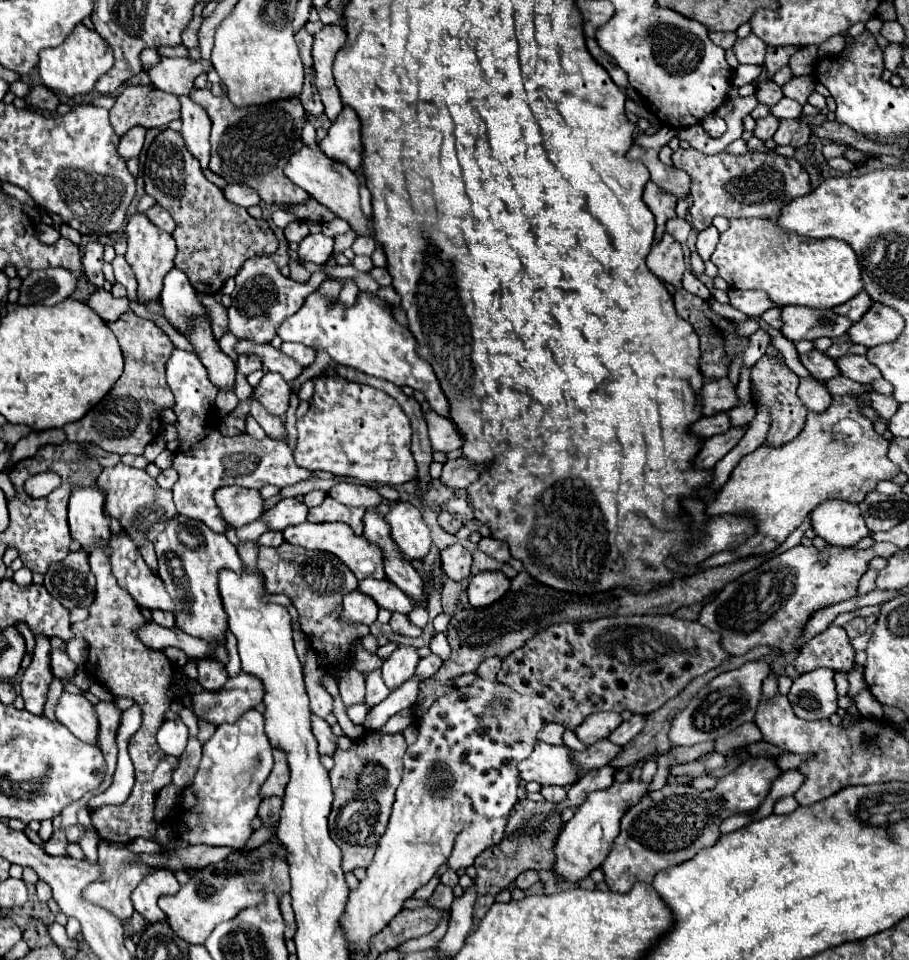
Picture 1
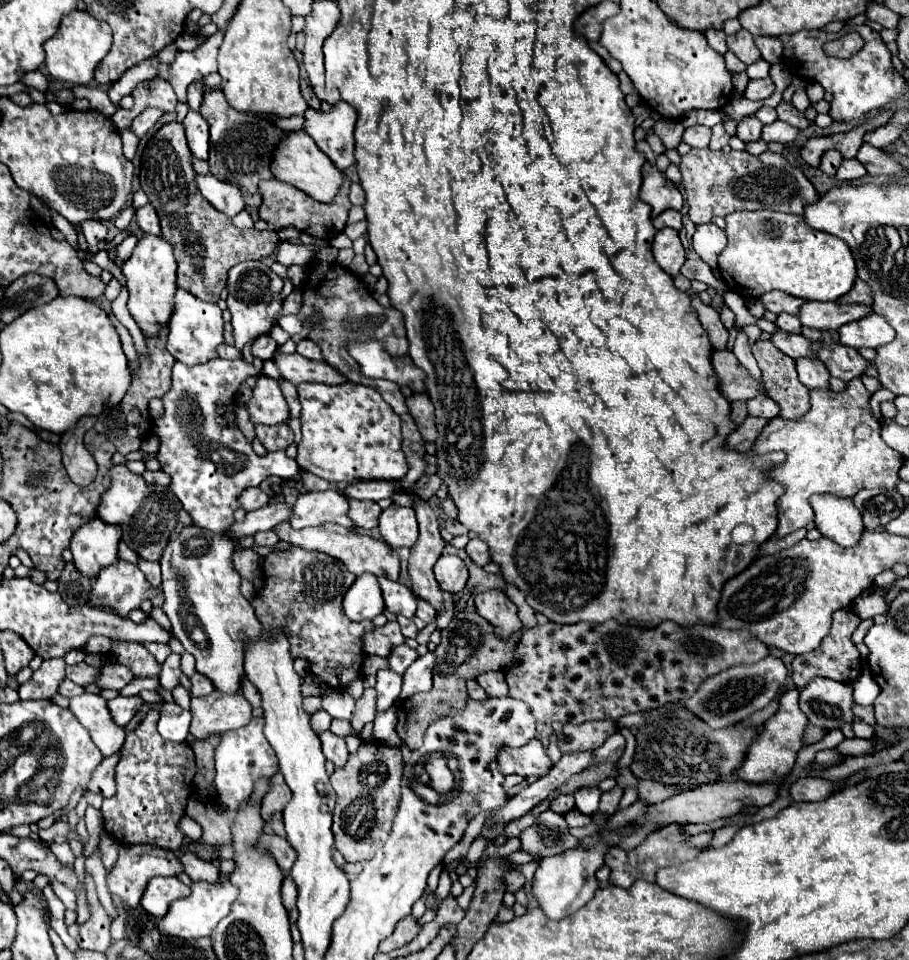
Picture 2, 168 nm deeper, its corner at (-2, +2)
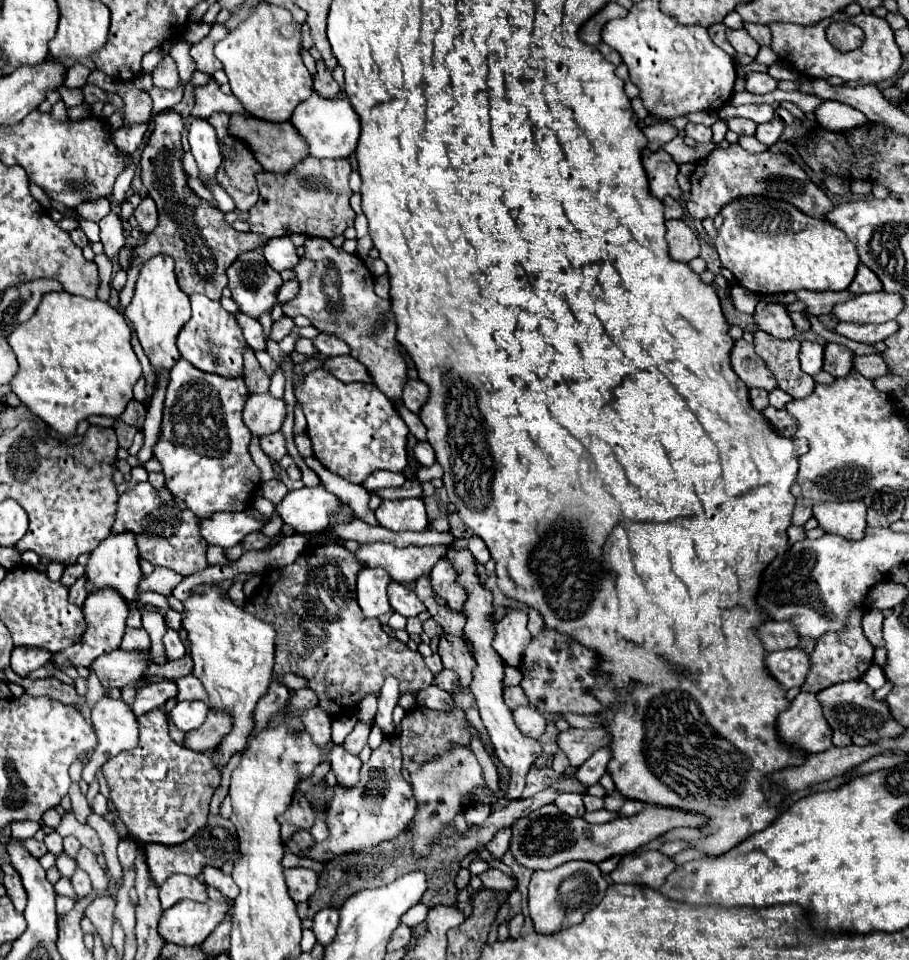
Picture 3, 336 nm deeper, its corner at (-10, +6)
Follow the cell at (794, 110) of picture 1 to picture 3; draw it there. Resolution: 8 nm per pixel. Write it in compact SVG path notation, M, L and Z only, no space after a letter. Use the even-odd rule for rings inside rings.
M726 104L724 108L718 110L720 118L732 118L732 116L744 116L756 124L768 122L770 118L774 118L774 110L768 104L746 104L746 106L730 106Z

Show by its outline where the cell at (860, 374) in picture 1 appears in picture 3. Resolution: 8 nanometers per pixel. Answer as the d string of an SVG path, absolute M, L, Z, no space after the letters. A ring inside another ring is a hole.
M826 344L824 350L824 368L832 376L848 376L852 370L852 352L840 344Z

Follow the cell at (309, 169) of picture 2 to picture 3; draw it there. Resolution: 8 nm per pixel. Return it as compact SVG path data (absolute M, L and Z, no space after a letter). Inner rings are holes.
M232 114L228 124L228 134L244 140L252 150L254 158L268 172L288 172L296 162L308 156L308 146L304 146L304 140L296 134L296 128L290 122L268 122L254 116Z

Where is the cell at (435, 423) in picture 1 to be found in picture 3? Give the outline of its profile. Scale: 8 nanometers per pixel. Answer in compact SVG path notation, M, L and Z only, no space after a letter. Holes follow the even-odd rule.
M406 380L404 384L404 392L402 392L402 400L404 400L404 406L418 414L420 412L420 406L428 400L428 386L422 382L422 380Z

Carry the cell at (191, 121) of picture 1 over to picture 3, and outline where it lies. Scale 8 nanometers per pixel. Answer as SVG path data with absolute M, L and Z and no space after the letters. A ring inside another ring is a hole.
M198 118L190 124L190 152L196 160L198 172L200 172L200 180L202 182L210 182L216 178L216 170L222 162L220 156L220 146L216 142L216 132L212 130L212 126Z

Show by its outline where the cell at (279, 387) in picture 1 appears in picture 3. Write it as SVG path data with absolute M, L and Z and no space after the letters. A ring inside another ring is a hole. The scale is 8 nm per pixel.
M252 394L244 406L244 424L250 434L262 438L266 434L274 434L280 430L282 420L286 416L284 400L278 400L266 394Z

